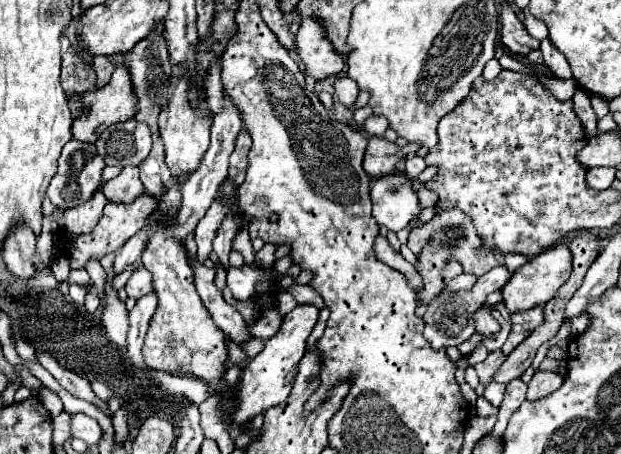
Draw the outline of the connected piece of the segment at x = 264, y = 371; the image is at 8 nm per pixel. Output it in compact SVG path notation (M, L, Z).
M298 305L294 311L290 311L284 317L284 323L280 325L278 333L274 337L270 337L264 345L264 349L246 363L246 367L242 369L242 377L236 385L236 397L234 397L234 411L230 415L232 423L242 427L246 423L250 423L256 415L264 413L266 409L270 409L272 405L282 403L288 393L292 391L296 373L298 373L298 363L304 357L306 351L306 339L310 335L310 331L314 329L318 321L318 309L312 305Z

